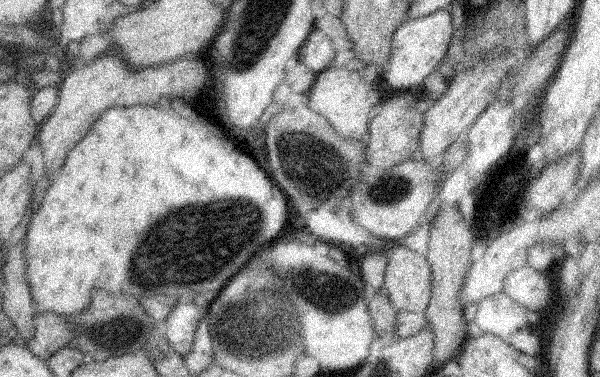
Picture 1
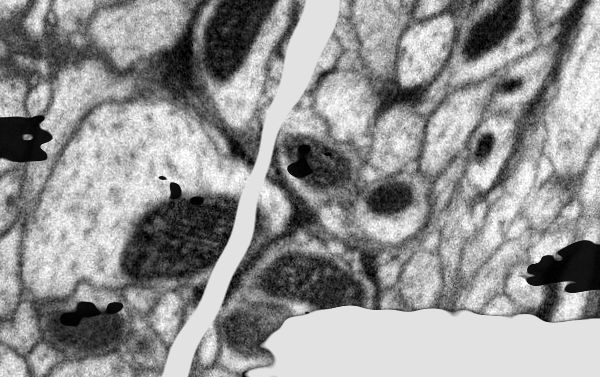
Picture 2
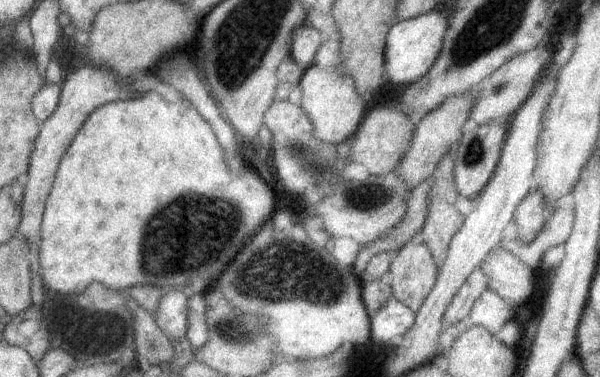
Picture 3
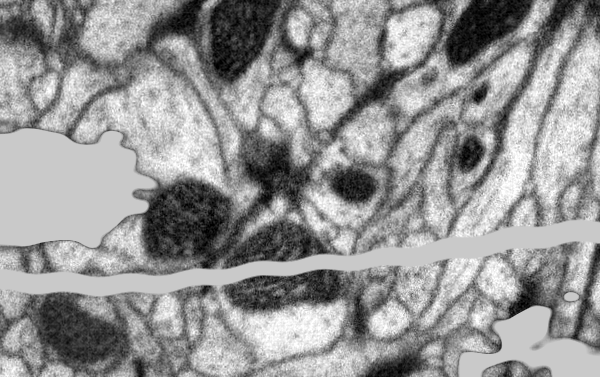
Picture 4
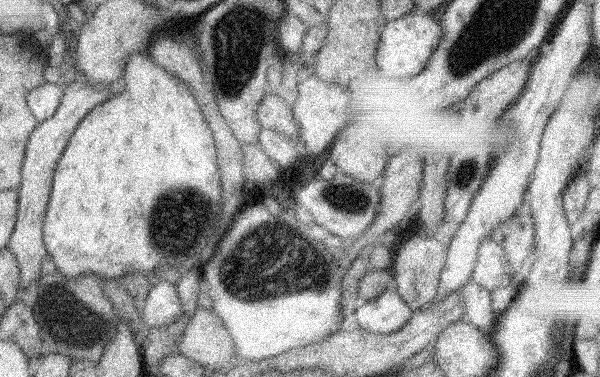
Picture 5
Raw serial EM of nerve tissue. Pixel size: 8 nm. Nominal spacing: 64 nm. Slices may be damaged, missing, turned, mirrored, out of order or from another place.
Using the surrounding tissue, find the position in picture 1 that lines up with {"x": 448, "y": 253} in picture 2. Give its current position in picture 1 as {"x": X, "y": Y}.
{"x": 436, "y": 250}

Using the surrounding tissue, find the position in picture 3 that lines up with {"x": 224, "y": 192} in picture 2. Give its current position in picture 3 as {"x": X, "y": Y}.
{"x": 230, "y": 194}

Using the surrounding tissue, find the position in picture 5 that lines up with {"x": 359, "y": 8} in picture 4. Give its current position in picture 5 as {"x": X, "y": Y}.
{"x": 359, "y": 17}

